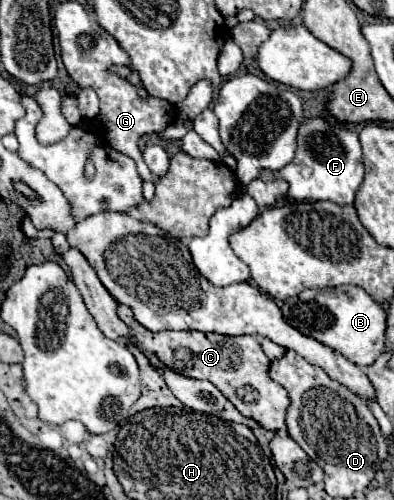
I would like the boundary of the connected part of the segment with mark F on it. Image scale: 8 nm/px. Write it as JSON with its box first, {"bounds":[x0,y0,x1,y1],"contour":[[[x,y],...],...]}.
{"bounds":[260,118,364,206],"contour":[[[332,118],[304,120],[298,130],[298,148],[294,160],[282,170],[262,170],[260,174],[262,180],[270,180],[272,176],[280,176],[290,182],[290,200],[328,200],[338,206],[352,206],[356,200],[356,192],[364,182],[364,164],[358,134],[346,126],[340,126]]]}

